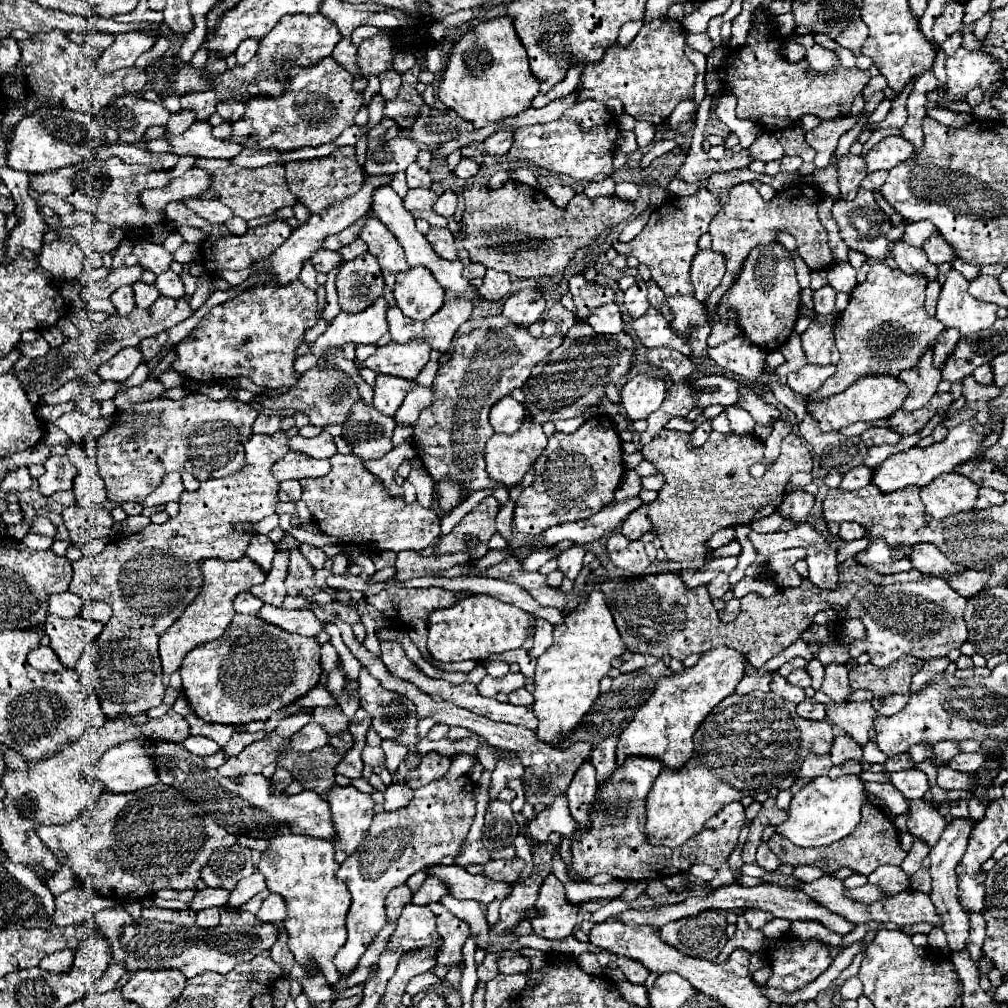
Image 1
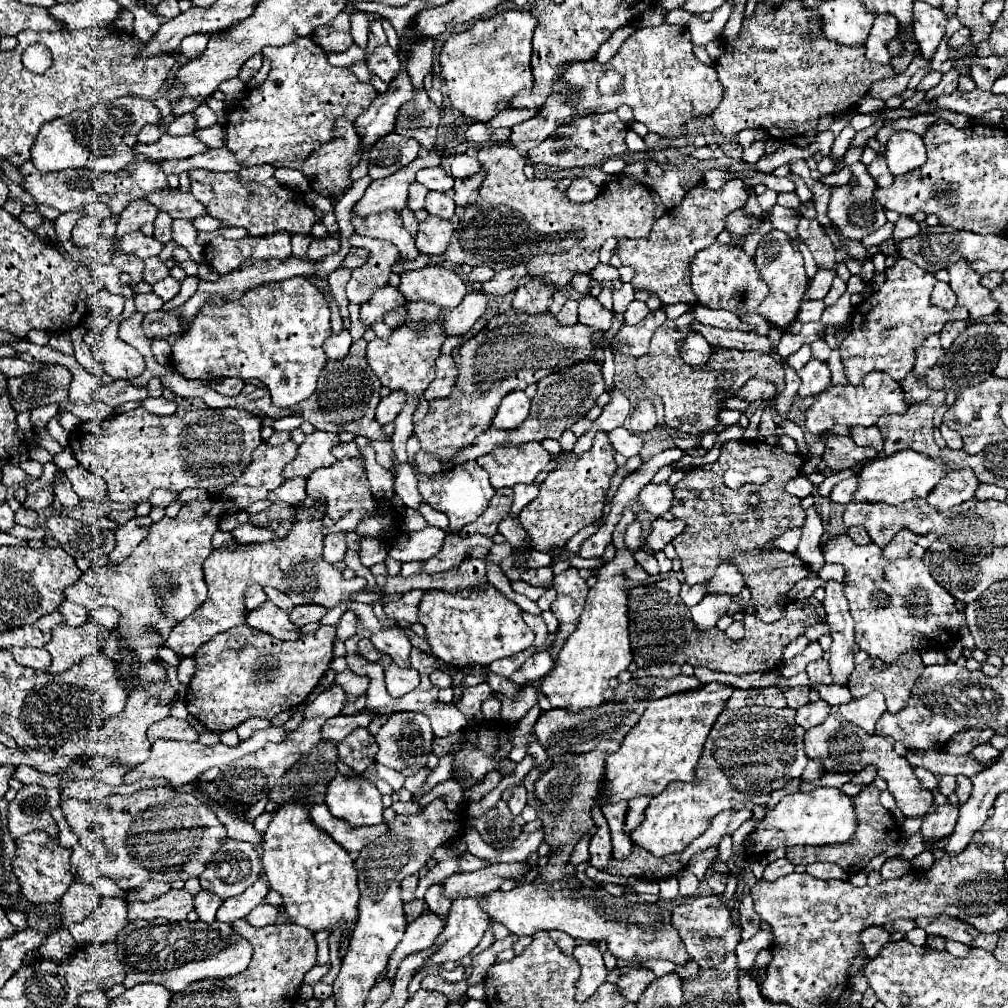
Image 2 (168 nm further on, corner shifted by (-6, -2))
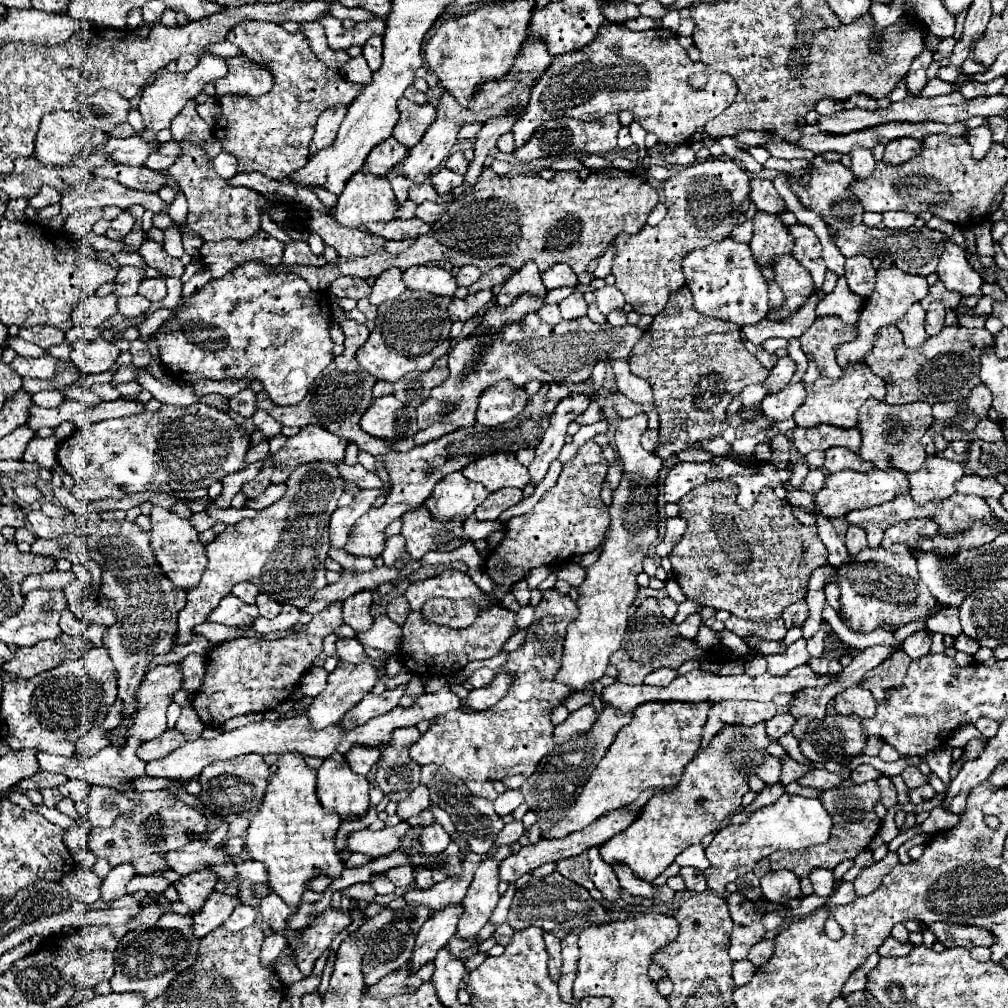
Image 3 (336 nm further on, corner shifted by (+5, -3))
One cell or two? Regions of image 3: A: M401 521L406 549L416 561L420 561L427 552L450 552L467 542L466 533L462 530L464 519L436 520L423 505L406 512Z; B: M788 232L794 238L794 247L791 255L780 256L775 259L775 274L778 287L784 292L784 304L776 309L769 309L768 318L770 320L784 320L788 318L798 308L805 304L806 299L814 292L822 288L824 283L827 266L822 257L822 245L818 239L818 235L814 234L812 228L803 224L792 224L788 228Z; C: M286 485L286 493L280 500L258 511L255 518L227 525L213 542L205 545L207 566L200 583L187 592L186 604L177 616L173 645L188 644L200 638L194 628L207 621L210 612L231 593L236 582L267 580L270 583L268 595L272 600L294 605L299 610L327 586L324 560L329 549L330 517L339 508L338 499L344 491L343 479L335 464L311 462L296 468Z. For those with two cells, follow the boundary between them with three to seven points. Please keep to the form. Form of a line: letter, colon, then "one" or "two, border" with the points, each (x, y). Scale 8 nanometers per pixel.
A: one
B: two, border (790, 255), (809, 273), (814, 290)
C: one

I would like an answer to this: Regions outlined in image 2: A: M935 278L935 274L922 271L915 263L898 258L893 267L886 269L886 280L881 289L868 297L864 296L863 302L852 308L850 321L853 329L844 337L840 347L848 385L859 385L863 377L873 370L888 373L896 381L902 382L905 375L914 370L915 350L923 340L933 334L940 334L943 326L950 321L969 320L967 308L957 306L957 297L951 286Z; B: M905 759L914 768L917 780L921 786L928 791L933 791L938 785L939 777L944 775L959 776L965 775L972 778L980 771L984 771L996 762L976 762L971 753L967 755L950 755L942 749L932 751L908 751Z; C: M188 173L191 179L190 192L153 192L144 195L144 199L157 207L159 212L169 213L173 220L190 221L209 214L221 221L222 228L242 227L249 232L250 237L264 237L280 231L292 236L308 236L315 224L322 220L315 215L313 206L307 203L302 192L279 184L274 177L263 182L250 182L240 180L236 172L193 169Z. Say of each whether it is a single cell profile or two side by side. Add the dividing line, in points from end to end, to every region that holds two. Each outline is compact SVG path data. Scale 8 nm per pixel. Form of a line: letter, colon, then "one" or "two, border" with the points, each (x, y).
A: two, border (937, 280), (930, 292), (930, 302), (943, 309), (956, 306)
B: two, border (914, 768), (922, 766), (938, 777)
C: two, border (189, 192), (204, 206), (208, 213)

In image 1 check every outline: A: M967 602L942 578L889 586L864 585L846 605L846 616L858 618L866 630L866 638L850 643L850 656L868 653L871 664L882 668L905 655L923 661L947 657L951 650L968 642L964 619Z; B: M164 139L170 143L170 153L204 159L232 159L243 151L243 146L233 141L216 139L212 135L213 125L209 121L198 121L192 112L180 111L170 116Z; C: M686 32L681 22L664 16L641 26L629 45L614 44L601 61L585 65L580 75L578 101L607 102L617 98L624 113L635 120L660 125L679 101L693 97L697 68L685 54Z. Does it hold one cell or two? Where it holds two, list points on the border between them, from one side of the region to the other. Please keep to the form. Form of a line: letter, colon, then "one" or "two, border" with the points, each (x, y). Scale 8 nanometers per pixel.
A: one
B: two, border (195, 119), (183, 132), (173, 134), (168, 140)
C: one

